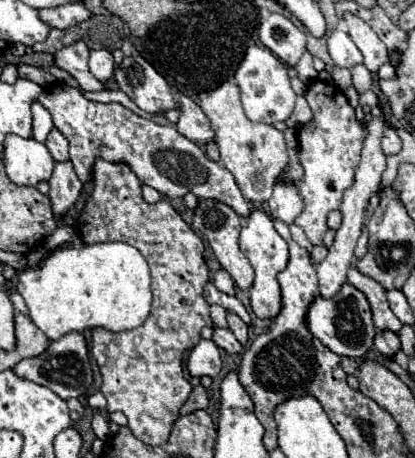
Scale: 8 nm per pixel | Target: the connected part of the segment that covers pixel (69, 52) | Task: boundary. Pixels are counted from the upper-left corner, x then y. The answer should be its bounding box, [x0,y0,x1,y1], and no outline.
[55,41,107,91]

